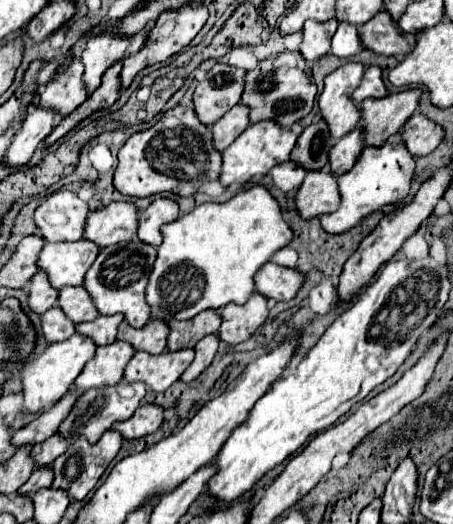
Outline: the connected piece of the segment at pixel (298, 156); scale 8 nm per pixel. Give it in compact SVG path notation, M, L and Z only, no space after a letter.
M321 118L315 124L309 124L297 140L297 146L291 152L291 160L309 168L321 170L329 162L329 152L335 146L335 140L329 132L327 122Z

